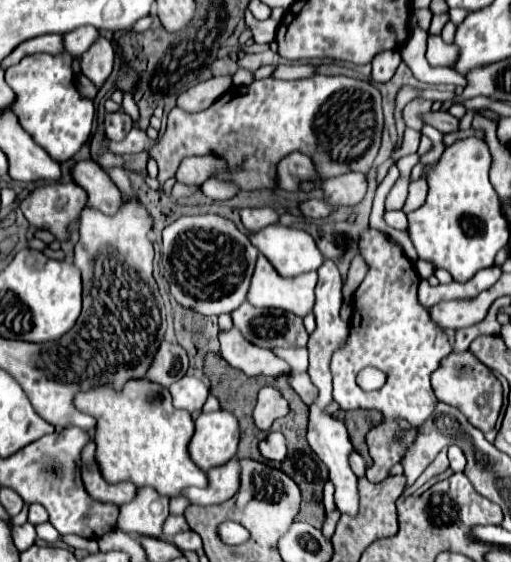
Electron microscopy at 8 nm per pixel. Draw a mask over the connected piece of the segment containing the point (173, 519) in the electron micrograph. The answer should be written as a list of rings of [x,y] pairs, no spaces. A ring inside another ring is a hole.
[[[168,516],[162,526],[162,540],[172,540],[174,534],[184,532],[184,530],[188,530],[184,516]]]

